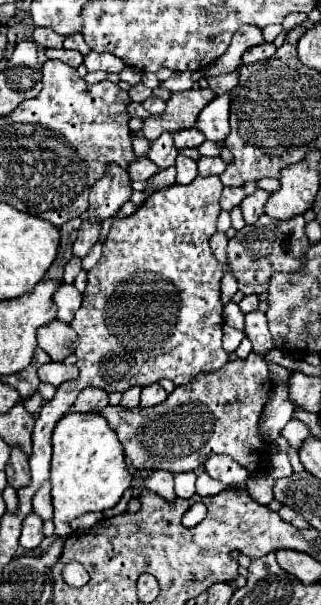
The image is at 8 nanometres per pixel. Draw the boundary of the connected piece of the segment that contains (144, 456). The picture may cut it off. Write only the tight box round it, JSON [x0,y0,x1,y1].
[100,352,272,474]

